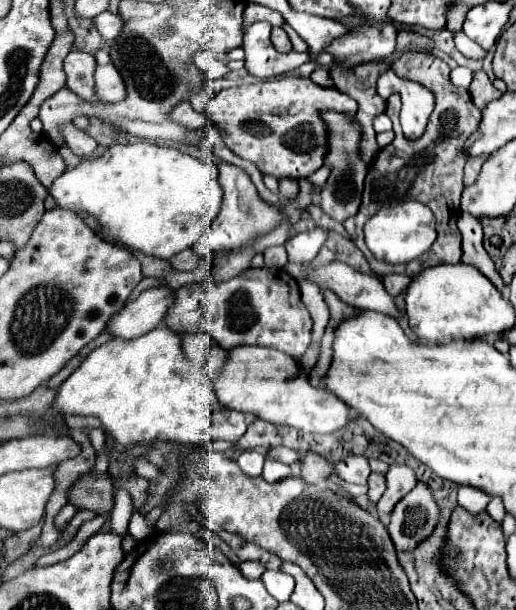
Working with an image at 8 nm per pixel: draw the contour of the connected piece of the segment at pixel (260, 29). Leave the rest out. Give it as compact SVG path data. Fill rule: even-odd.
M265 21L253 23L243 31L243 49L245 49L245 67L259 79L275 77L283 71L295 69L309 61L307 52L291 52L291 55L279 55L269 41L271 25Z

